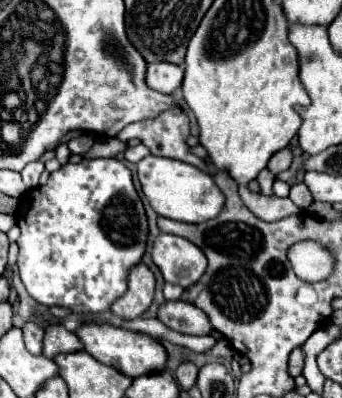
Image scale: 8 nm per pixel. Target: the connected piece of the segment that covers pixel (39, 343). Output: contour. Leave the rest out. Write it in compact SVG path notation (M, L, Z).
M27 322L23 324L23 336L25 336L25 346L31 354L41 354L41 348L43 348L43 328L39 328L37 324L33 322Z

